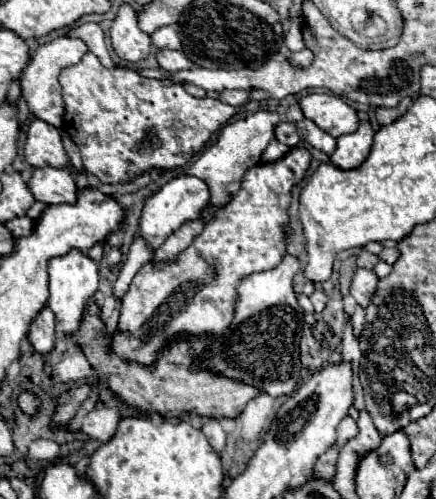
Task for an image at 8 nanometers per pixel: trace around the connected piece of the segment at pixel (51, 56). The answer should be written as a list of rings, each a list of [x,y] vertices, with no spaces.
[[[62,35],[62,37],[54,37],[50,39],[48,43],[40,45],[32,57],[32,61],[28,63],[26,71],[24,71],[24,77],[20,79],[22,83],[22,95],[30,107],[30,111],[54,125],[54,127],[62,127],[62,117],[64,117],[64,103],[62,103],[62,87],[58,83],[58,77],[62,73],[64,67],[70,67],[70,65],[76,65],[84,55],[88,53],[88,47],[82,39],[78,37],[68,37],[68,35]]]

